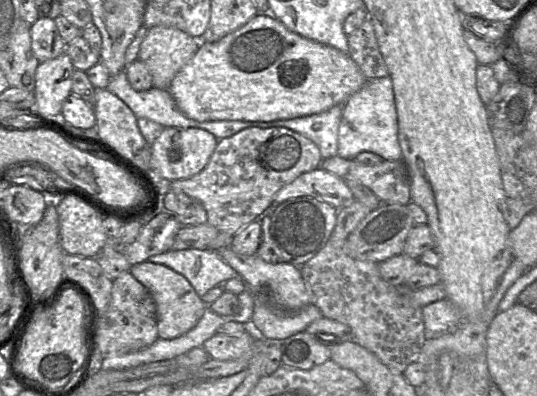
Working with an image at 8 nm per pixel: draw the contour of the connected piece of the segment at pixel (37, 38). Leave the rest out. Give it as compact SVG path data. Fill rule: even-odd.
M39 17L30 26L30 35L32 51L40 63L65 52L66 43L61 38L54 19Z

